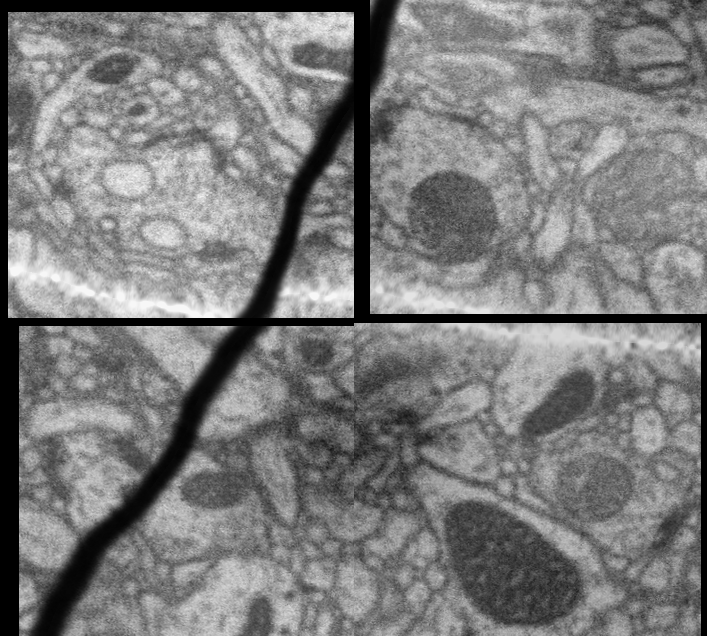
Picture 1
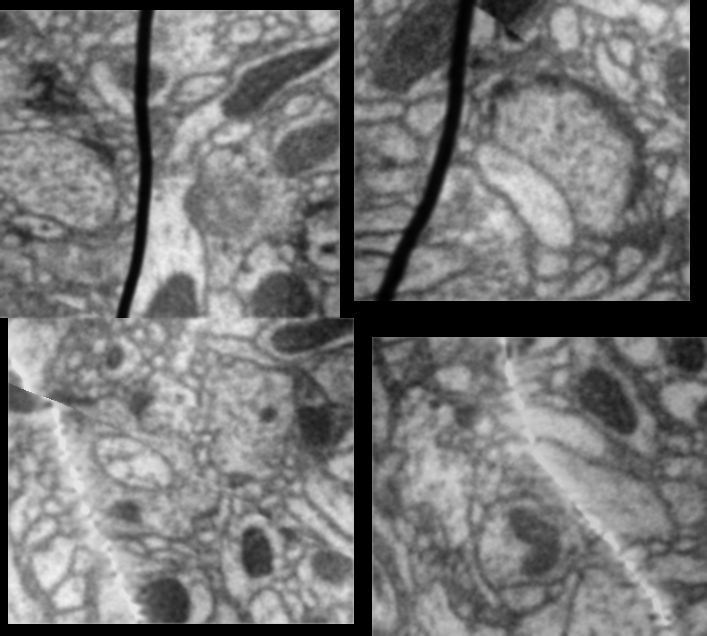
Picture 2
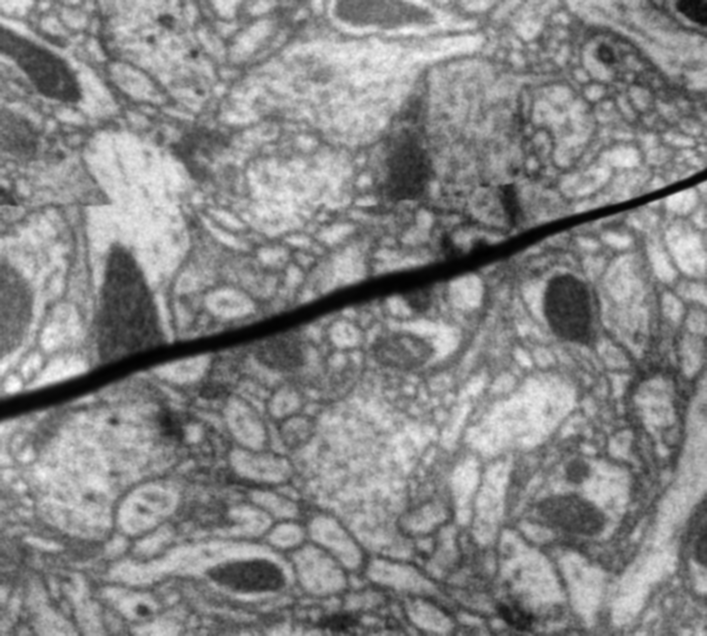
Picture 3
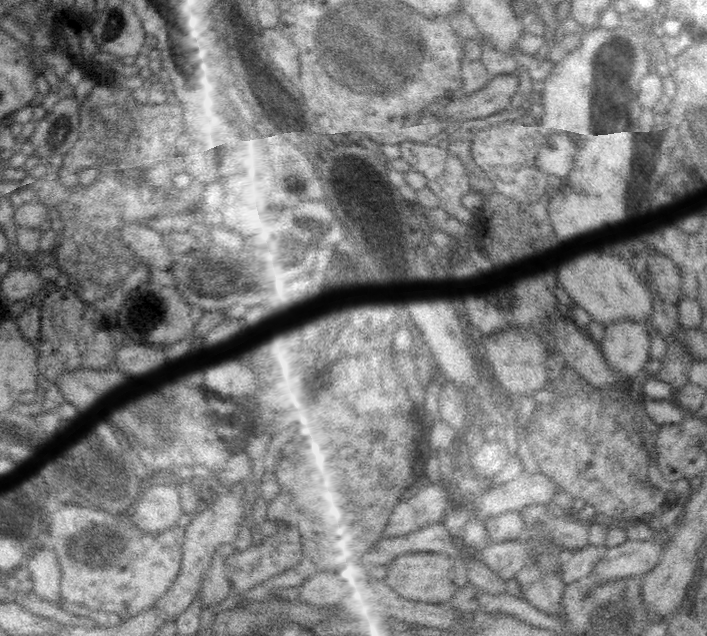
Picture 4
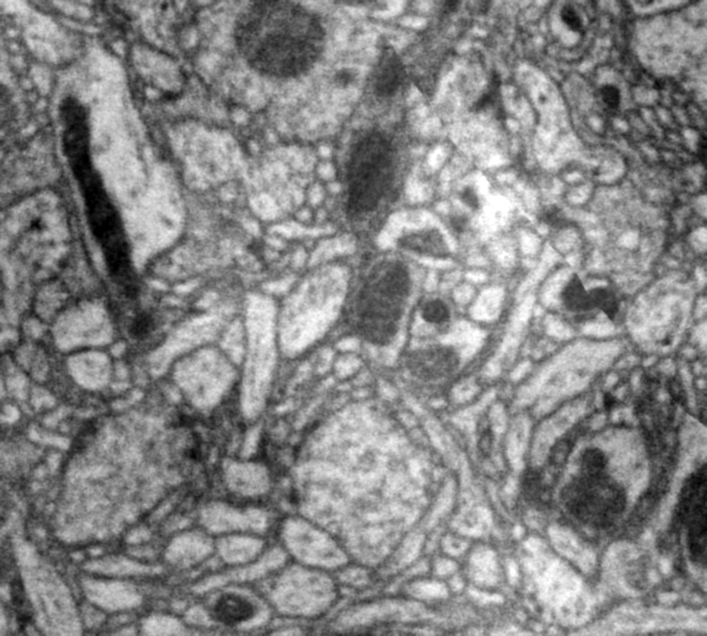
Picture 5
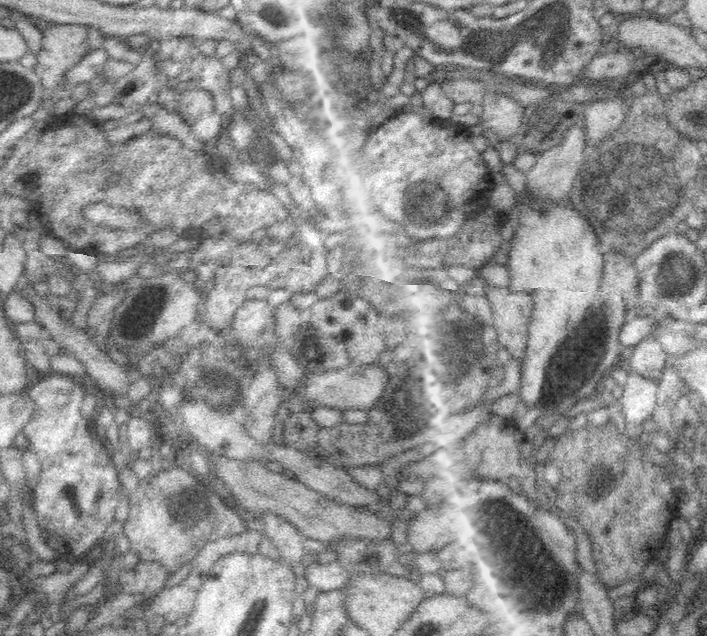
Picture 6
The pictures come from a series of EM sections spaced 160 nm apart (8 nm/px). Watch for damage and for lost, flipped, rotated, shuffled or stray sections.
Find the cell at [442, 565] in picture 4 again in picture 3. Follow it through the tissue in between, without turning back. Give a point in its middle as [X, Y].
[316, 572]

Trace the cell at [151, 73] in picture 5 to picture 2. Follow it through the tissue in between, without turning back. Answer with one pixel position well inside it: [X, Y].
[192, 91]

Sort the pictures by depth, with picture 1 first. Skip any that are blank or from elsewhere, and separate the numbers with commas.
1, 6, 2, 3, 5, 4

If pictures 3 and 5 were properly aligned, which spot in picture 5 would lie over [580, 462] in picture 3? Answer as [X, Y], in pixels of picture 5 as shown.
[576, 451]

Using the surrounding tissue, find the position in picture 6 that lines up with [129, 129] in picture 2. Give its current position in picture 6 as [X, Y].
[486, 115]

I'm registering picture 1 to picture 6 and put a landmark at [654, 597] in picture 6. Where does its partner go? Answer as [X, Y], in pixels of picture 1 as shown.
[652, 586]

